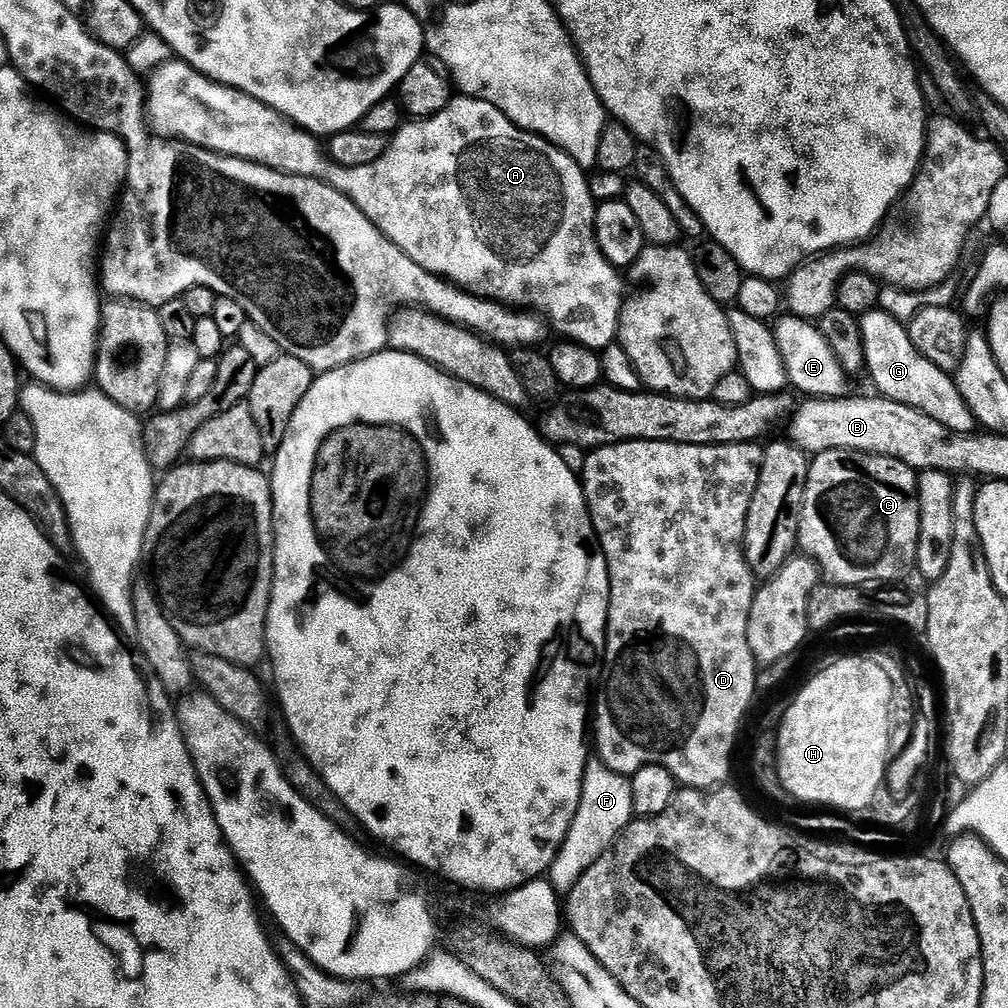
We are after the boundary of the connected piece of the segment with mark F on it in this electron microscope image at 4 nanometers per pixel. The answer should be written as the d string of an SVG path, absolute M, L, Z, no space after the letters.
M599 758L589 759L582 782L582 798L574 814L574 822L570 822L570 830L550 869L552 887L557 893L571 892L584 871L594 866L594 862L602 858L604 851L616 843L616 837L621 836L625 828L632 823L634 813L631 779L610 770L610 766L606 766Z

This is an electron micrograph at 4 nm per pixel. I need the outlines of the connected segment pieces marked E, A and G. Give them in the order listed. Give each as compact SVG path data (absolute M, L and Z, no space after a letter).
M784 314L775 321L773 334L793 389L796 387L804 393L801 395L817 399L841 399L847 395L849 375L815 323L803 317Z
M185 67L183 71L185 78L192 83L188 88L189 94L196 96L201 92L200 116L204 119L200 124L201 130L204 132L220 131L223 135L223 142L232 144L226 148L227 155L253 160L255 164L264 164L267 168L282 170L291 176L305 176L326 182L334 190L351 198L358 206L358 210L362 210L362 214L366 214L366 218L370 218L370 222L377 230L386 238L390 238L390 242L394 242L394 246L398 246L398 250L402 250L402 254L406 254L415 264L422 266L422 270L442 277L443 280L455 284L464 292L469 292L471 296L479 296L481 300L495 300L498 304L511 306L516 310L531 310L543 317L555 331L557 328L558 331L565 332L568 335L565 337L569 341L584 344L593 350L609 348L617 339L620 330L620 312L624 309L626 301L623 273L621 269L615 268L607 260L606 255L602 254L602 250L598 246L596 237L598 202L592 197L592 191L588 185L589 177L586 175L585 169L580 168L574 162L574 158L567 156L561 148L556 148L543 136L536 136L532 132L522 130L514 122L510 122L510 118L506 118L506 114L502 114L502 110L498 110L498 106L490 106L490 102L482 102L473 96L457 95L438 114L412 118L401 124L399 130L392 133L386 154L382 154L382 158L378 158L378 162L370 162L370 166L347 168L338 166L328 157L325 145L319 144L316 141L319 139L313 133L307 132L299 124L293 124L287 116L275 112L268 104L245 96L243 92L238 91L237 88L229 88L227 84L217 84L215 80L205 79L204 85L199 88L196 83L201 83L200 73L190 67Z
M875 308L861 316L860 330L864 344L865 369L879 395L902 406L910 406L934 418L934 422L942 422L946 430L954 430L963 436L977 431L974 414L970 406L966 406L966 398L962 398L955 379L938 366L934 366L930 358L918 351L914 342L908 342L910 334L903 323L885 311Z

